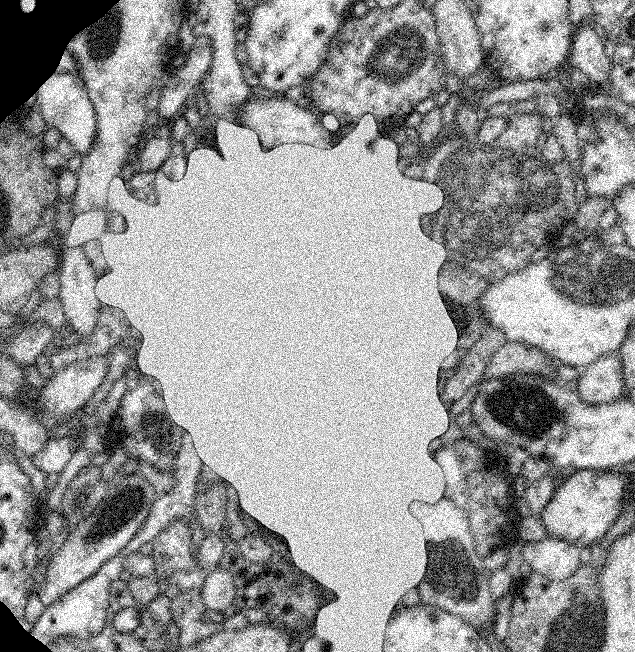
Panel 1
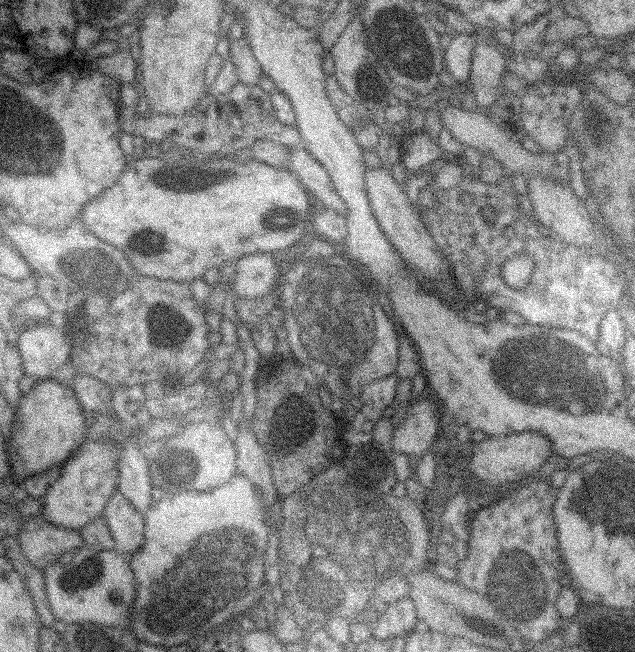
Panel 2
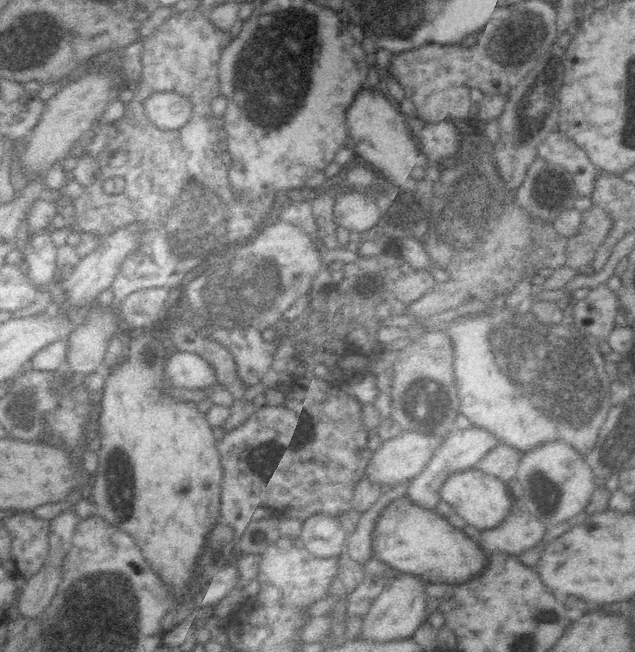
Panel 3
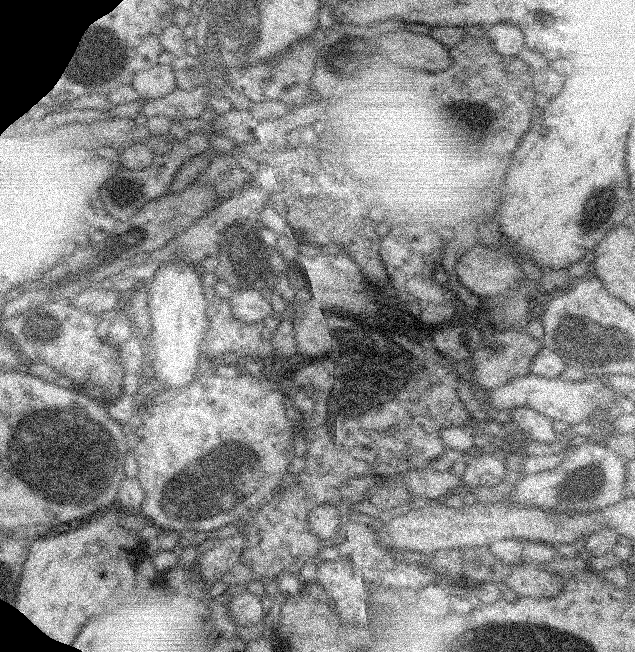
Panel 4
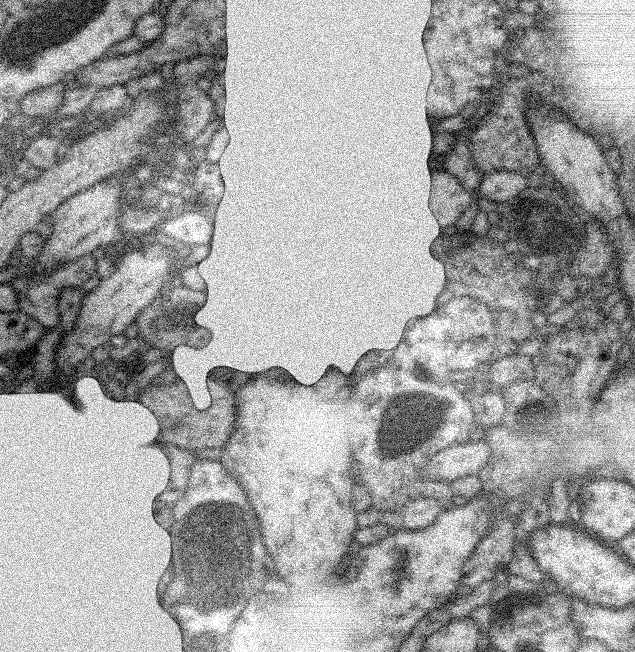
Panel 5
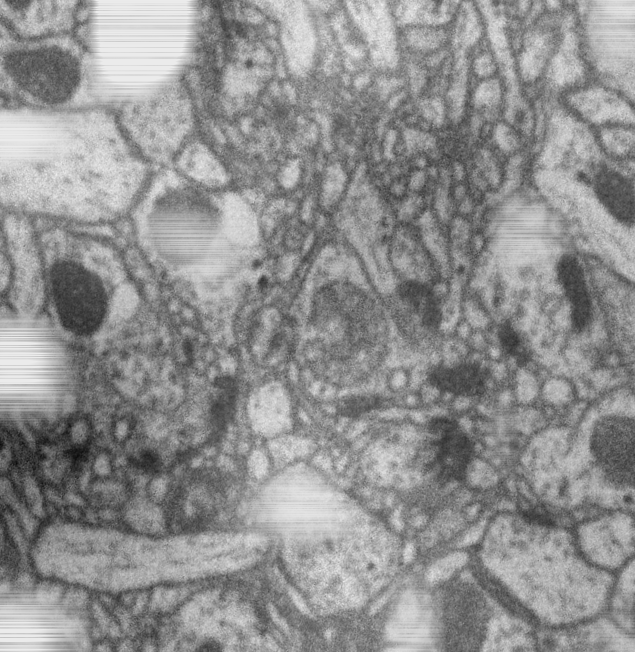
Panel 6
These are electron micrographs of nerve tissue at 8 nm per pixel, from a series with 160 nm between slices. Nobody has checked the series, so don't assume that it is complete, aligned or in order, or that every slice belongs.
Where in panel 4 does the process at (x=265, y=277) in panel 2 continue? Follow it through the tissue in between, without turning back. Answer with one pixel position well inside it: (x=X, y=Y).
(x=484, y=270)

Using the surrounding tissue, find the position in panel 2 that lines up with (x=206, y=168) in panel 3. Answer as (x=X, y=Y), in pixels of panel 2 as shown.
(x=456, y=297)

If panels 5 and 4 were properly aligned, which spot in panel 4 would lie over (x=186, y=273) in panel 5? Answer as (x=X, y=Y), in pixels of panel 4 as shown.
(x=546, y=371)

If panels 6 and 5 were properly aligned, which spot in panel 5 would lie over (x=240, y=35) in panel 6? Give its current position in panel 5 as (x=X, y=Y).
(x=112, y=376)

